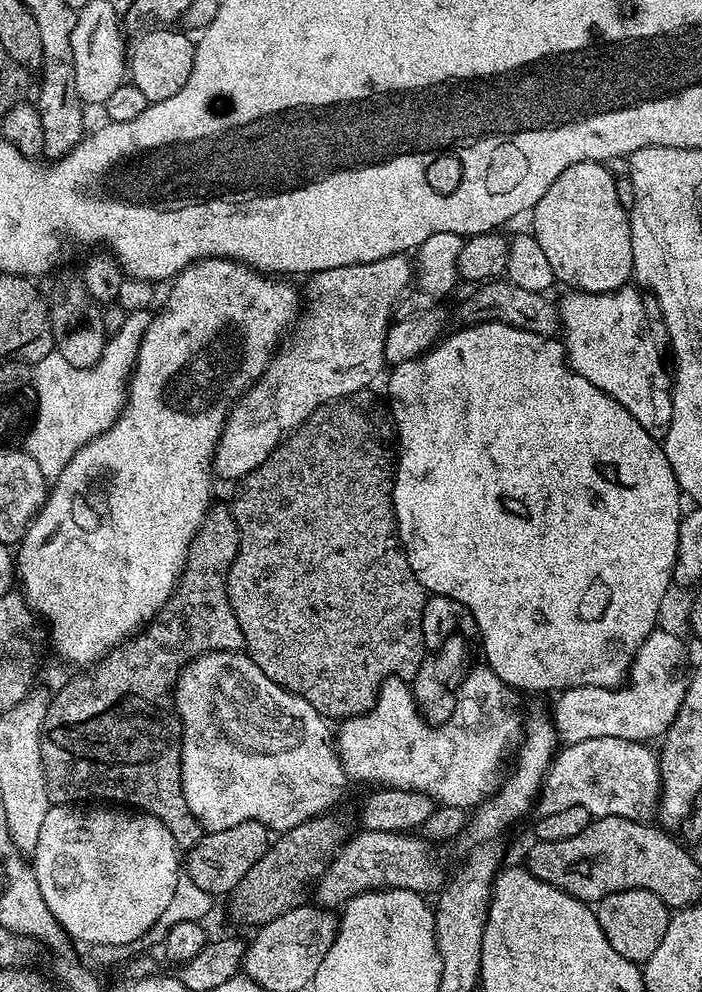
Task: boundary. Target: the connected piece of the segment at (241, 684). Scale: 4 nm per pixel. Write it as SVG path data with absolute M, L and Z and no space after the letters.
M243 651L238 652L203 652L196 660L192 660L180 671L174 685L174 699L176 713L180 715L180 765L182 766L182 794L186 794L186 806L194 818L198 818L200 825L208 832L226 830L230 826L238 826L238 822L257 820L276 834L289 832L294 826L312 820L316 816L325 815L340 800L344 792L344 784L349 783L348 776L340 761L339 751L334 743L334 732L329 721L321 716L306 698L278 686Z

